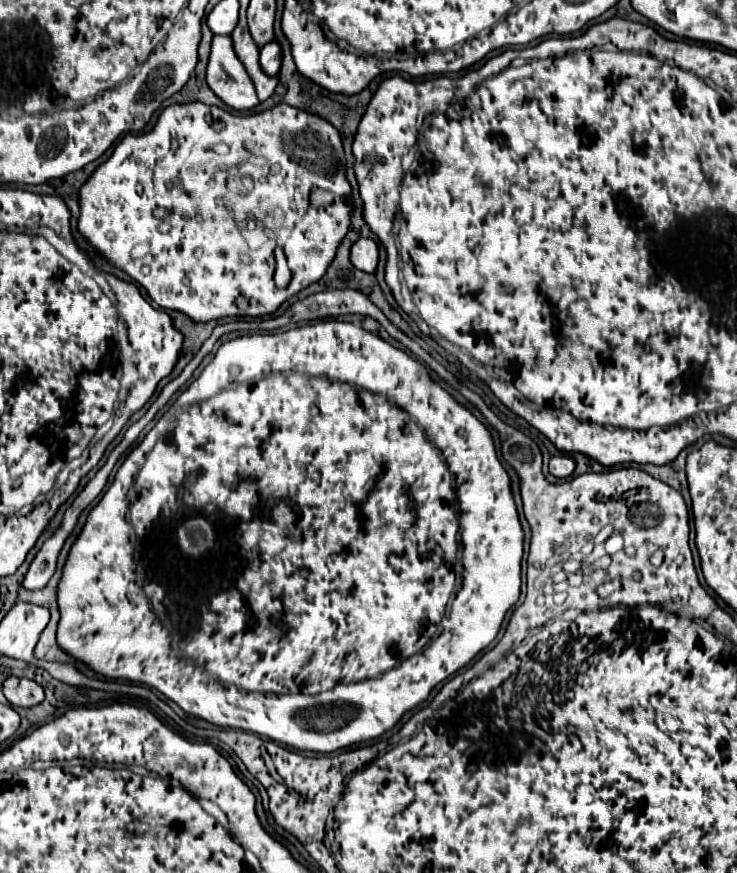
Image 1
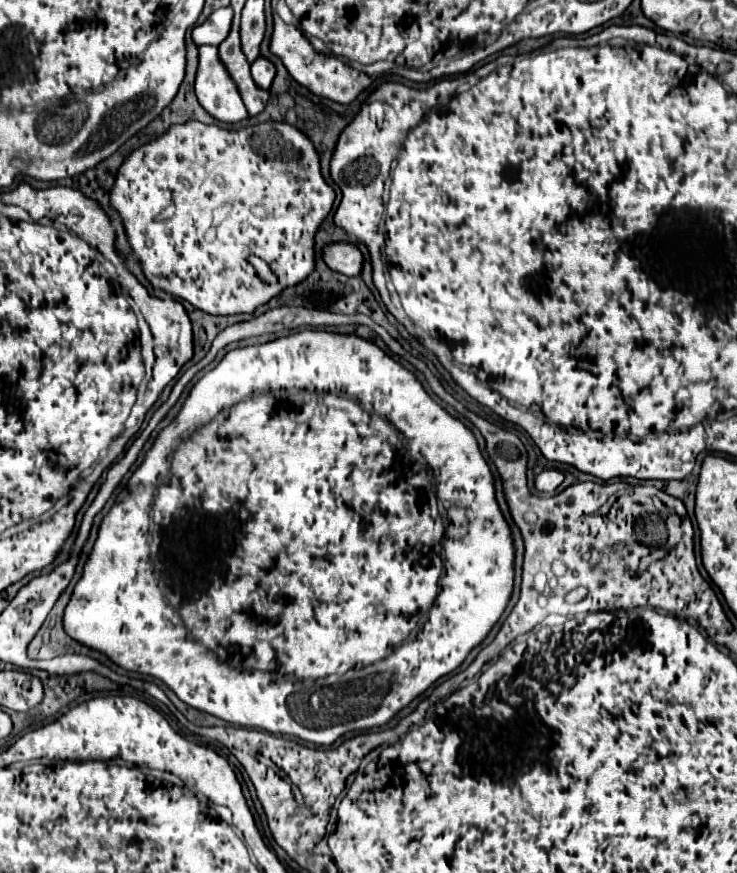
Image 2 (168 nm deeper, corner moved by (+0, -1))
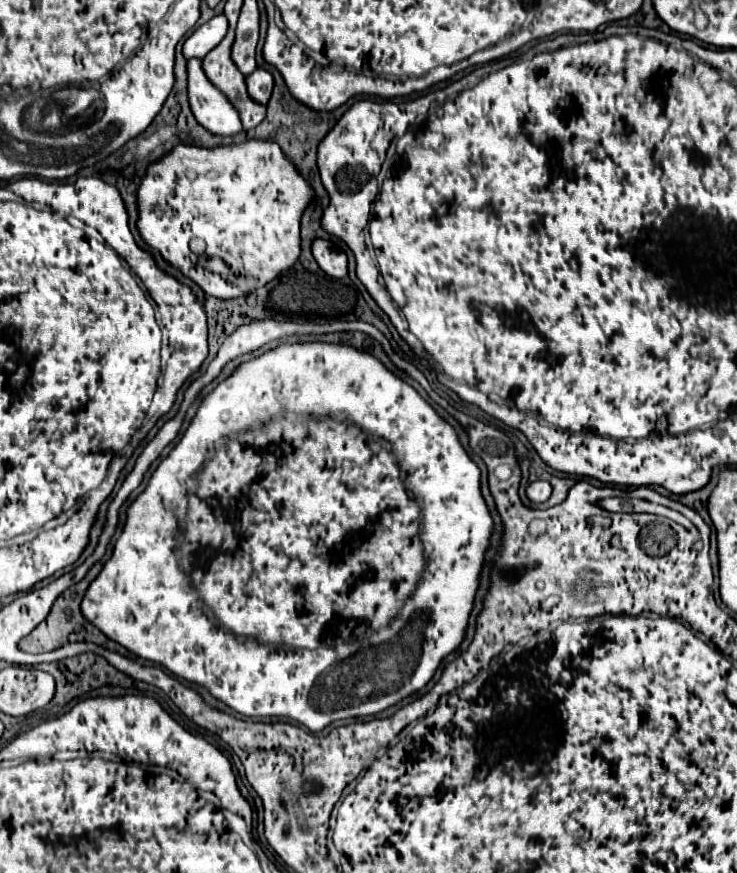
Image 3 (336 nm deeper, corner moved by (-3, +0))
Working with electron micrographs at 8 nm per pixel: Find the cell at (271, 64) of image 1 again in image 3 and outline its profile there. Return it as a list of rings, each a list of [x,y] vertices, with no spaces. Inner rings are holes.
[[[255,69],[251,75],[247,75],[247,91],[249,95],[259,101],[259,103],[267,103],[273,91],[273,77],[269,71],[265,69]]]

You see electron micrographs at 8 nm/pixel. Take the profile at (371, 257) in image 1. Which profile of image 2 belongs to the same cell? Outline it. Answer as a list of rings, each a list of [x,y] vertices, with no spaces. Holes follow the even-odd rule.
[[[332,242],[322,248],[322,260],[326,266],[344,276],[358,276],[362,270],[362,254],[356,246],[344,242]]]

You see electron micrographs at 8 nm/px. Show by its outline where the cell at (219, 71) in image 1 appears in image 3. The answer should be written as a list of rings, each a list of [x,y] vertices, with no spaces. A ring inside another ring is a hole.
[[[203,59],[187,61],[189,103],[195,119],[215,135],[235,135],[243,129],[241,117],[223,91],[213,87],[203,71]]]

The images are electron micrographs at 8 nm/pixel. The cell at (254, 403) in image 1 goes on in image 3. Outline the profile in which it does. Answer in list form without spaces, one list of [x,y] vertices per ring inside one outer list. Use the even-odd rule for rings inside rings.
[[[309,341],[309,343],[283,343],[283,345],[277,345],[275,349],[263,353],[263,355],[251,359],[251,361],[245,361],[245,363],[237,365],[237,367],[233,369],[233,373],[231,373],[227,379],[223,379],[223,381],[221,381],[221,383],[219,383],[219,385],[201,401],[201,405],[199,405],[199,409],[197,409],[197,413],[195,413],[191,425],[187,427],[187,431],[185,431],[183,437],[181,437],[181,441],[169,451],[169,455],[167,455],[165,459],[161,459],[161,463],[159,463],[157,469],[153,471],[153,475],[151,475],[149,485],[145,487],[145,491],[143,491],[141,495],[137,495],[137,499],[127,507],[125,525],[123,525],[121,535],[119,535],[119,539],[117,539],[117,543],[115,543],[115,547],[113,547],[113,555],[111,555],[111,559],[103,565],[103,569],[101,569],[99,575],[93,579],[93,583],[87,587],[85,597],[83,597],[83,601],[81,601],[81,613],[83,613],[83,617],[85,617],[93,627],[97,627],[97,629],[99,629],[101,633],[105,633],[109,639],[113,639],[113,641],[117,641],[119,645],[123,645],[127,651],[135,653],[135,655],[141,657],[141,659],[147,659],[147,661],[153,661],[153,663],[159,663],[159,665],[167,667],[173,675],[177,675],[177,677],[181,677],[181,679],[185,679],[185,681],[189,681],[189,683],[195,683],[195,685],[199,685],[199,687],[205,687],[205,689],[209,691],[211,697],[215,697],[217,701],[223,701],[223,703],[225,703],[227,707],[231,707],[233,711],[237,711],[237,713],[241,713],[241,715],[245,715],[245,717],[261,717],[261,719],[285,717],[285,719],[293,719],[295,723],[307,727],[311,733],[319,733],[319,731],[323,731],[325,727],[329,727],[333,721],[377,715],[377,713],[381,713],[381,711],[385,711],[385,709],[397,705],[399,701],[403,701],[403,699],[409,697],[411,693],[423,689],[423,687],[433,679],[433,675],[435,675],[435,671],[439,669],[441,661],[443,661],[447,655],[451,655],[453,651],[457,651],[459,645],[463,643],[465,635],[467,635],[469,615],[471,615],[471,609],[473,609],[475,595],[477,595],[477,591],[479,591],[481,573],[483,573],[483,565],[485,565],[485,553],[487,553],[491,535],[493,535],[493,517],[491,517],[491,511],[489,511],[489,507],[487,507],[487,503],[485,503],[485,499],[483,499],[483,495],[481,495],[481,471],[479,471],[479,467],[473,463],[473,459],[467,455],[467,451],[463,451],[463,447],[461,447],[461,443],[459,443],[457,431],[455,431],[455,429],[453,429],[453,427],[451,427],[451,425],[449,425],[449,423],[447,423],[447,421],[445,421],[445,419],[443,419],[443,417],[441,417],[441,415],[439,415],[439,413],[437,413],[437,411],[435,411],[435,409],[433,409],[433,407],[431,407],[431,405],[413,389],[413,387],[411,387],[411,385],[407,385],[401,377],[397,377],[395,373],[391,373],[391,371],[389,371],[377,357],[373,357],[369,351],[357,349],[357,347],[347,345],[347,343],[321,343],[321,341]],[[283,411],[287,411],[287,413],[283,413]],[[317,415],[319,415],[319,417],[317,417]],[[291,417],[299,417],[299,419],[291,419]],[[309,417],[311,417],[311,419],[309,419]],[[303,419],[307,419],[307,421],[303,421]],[[349,421],[351,421],[351,423],[349,423]],[[353,423],[357,423],[357,425],[353,425]],[[245,427],[249,427],[249,429],[245,429]],[[361,427],[365,427],[365,431],[373,431],[373,433],[381,435],[385,441],[389,441],[389,443],[393,445],[393,453],[391,453],[391,449],[373,451],[373,449],[371,449],[371,443],[373,443],[373,441],[381,441],[381,439],[375,437],[375,435],[365,433]],[[243,429],[245,429],[245,431],[243,431]],[[235,433],[237,433],[237,435],[235,435]],[[223,435],[227,435],[227,439],[221,439]],[[217,439],[219,439],[219,441],[217,441]],[[215,443],[217,443],[217,447],[213,447]],[[211,447],[213,447],[213,451],[209,451]],[[207,451],[209,451],[209,459],[207,459]],[[395,455],[397,455],[397,461],[395,461]],[[197,467],[199,467],[199,469],[197,469]],[[193,471],[195,471],[195,473],[193,473]],[[407,487],[409,487],[409,489],[407,489]],[[191,489],[193,489],[193,491],[191,491]],[[409,491],[413,491],[413,495],[417,495],[417,501],[421,503],[421,507],[419,507],[419,503],[415,501],[415,497],[413,497]],[[187,493],[189,493],[189,501],[187,501]],[[185,507],[187,507],[187,515],[185,515]],[[421,513],[423,513],[423,519],[425,519],[425,527],[423,527],[425,549],[423,549],[423,541],[421,541],[421,535],[419,535],[419,533],[421,533],[421,525],[423,525]],[[183,515],[185,515],[185,519],[181,519]],[[177,519],[181,519],[181,521],[179,521],[179,527],[177,527]],[[175,527],[177,527],[177,533],[179,533],[179,545],[177,545],[177,539],[175,539],[175,535],[173,535],[173,533],[175,533]],[[175,545],[177,545],[177,547],[175,547]],[[173,547],[175,547],[175,555],[173,555]],[[425,551],[427,551],[427,557],[425,557]],[[251,553],[253,553],[253,555],[251,555]],[[175,557],[179,557],[179,563],[177,563]],[[193,557],[195,557],[195,559],[193,559]],[[427,559],[429,559],[429,565],[425,567]],[[179,565],[181,565],[181,567],[179,567]],[[185,567],[187,567],[189,571],[207,573],[207,581],[199,581],[199,587],[201,587],[201,589],[199,589],[199,595],[197,595],[195,587],[187,581],[187,577],[185,577],[185,573],[183,573]],[[195,567],[197,567],[197,569],[195,569]],[[181,569],[183,569],[183,571],[181,571]],[[399,613],[401,613],[401,615],[399,615]],[[416,613],[417,615],[415,615]],[[397,615],[399,615],[401,619],[399,619]],[[412,617],[413,619],[411,619]],[[395,619],[397,619],[397,621],[395,621]],[[393,621],[395,621],[395,623],[393,623]],[[391,623],[393,623],[393,627],[391,627]],[[387,627],[389,627],[389,629],[387,629]],[[381,629],[385,629],[385,631],[381,631]],[[393,629],[395,629],[395,631],[393,631]],[[377,631],[381,631],[381,641],[379,641],[379,637],[373,635],[373,633],[377,633]],[[349,635],[351,635],[351,637],[349,637]],[[369,635],[373,635],[373,637],[369,637]],[[367,637],[369,637],[369,639],[367,639]],[[355,639],[357,639],[357,641],[355,641]],[[361,639],[363,639],[363,641],[361,641]],[[351,641],[353,641],[353,643],[351,643]],[[343,645],[349,645],[349,651],[351,651],[351,653],[349,653],[349,655],[351,655],[349,659],[341,659],[341,653],[343,653],[341,647],[343,647]],[[417,649],[419,649],[419,657],[417,657],[417,669],[415,669],[415,653],[417,653]]]

